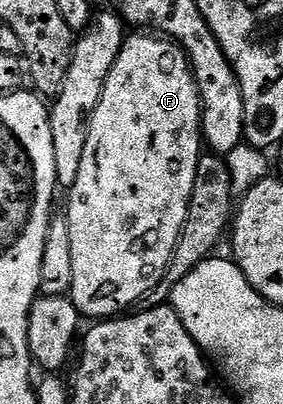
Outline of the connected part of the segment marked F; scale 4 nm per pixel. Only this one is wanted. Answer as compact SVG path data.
M150 32L135 34L138 34L135 38L121 43L116 56L116 64L112 64L112 72L108 72L108 80L104 84L102 99L96 112L90 118L88 144L84 144L84 160L80 160L80 173L76 175L76 184L68 192L70 203L67 204L66 211L64 211L64 217L68 224L68 236L72 239L72 288L68 297L76 304L78 313L90 320L109 320L137 307L145 299L146 293L149 290L155 290L158 283L162 281L186 223L192 188L196 184L196 168L204 150L202 101L198 96L198 85L190 70L190 61L186 59L185 52L165 36L155 36Z

